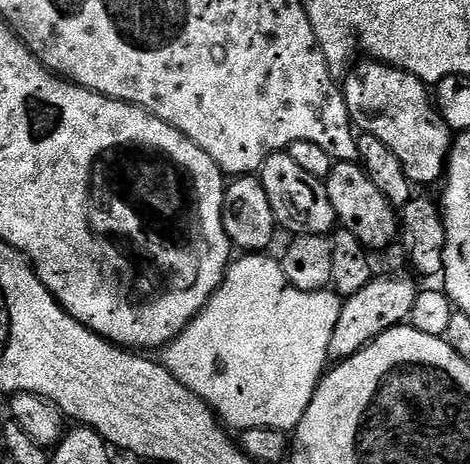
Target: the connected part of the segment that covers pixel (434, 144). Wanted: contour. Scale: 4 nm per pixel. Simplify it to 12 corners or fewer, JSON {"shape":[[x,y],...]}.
{"shape":[[356,61],[351,121],[401,160],[416,187],[442,183],[453,130],[428,83]]}

